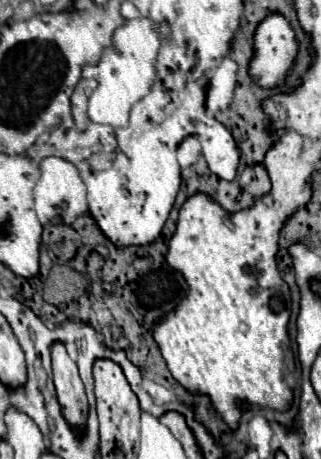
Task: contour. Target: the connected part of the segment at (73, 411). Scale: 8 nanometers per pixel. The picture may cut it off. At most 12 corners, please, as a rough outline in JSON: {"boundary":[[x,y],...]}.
{"boundary":[[63,342],[51,346],[53,380],[63,416],[83,428],[87,396]]}

